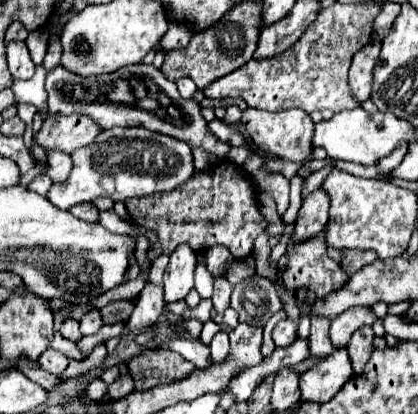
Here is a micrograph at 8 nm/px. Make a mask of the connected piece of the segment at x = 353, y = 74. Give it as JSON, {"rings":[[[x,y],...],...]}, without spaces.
{"rings":[[[373,41],[373,43],[365,45],[363,49],[359,49],[353,57],[353,65],[349,71],[349,87],[351,87],[353,97],[359,101],[359,105],[363,101],[367,101],[371,95],[373,67],[379,59],[379,49],[381,49],[381,43]]]}

